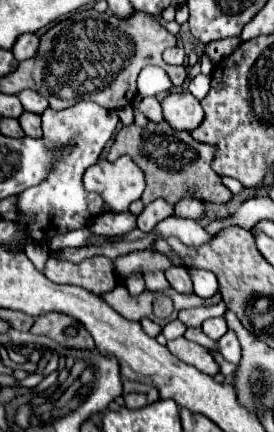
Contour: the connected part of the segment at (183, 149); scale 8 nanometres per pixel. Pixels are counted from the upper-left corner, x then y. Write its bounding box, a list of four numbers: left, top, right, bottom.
[108,120,232,204]

